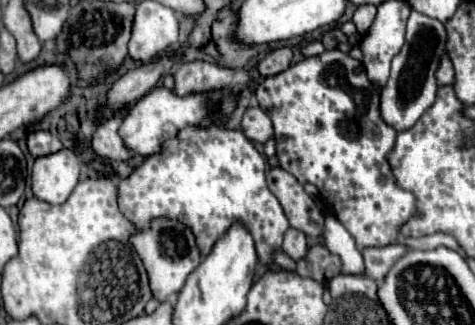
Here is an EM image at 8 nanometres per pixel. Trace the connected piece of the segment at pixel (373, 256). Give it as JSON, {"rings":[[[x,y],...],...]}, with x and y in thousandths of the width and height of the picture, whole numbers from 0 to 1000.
{"rings":[[[813,754],[813,760],[783,760],[783,766],[766,766],[766,852],[800,865],[808,852],[808,840],[817,840],[817,828],[855,778],[859,766],[851,754]]]}

